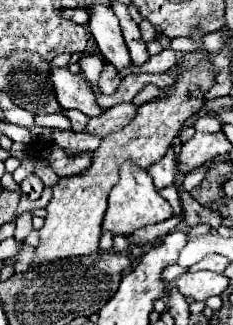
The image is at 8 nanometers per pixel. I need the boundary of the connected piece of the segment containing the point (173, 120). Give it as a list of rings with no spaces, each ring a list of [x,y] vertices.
[[[196,49],[192,53],[184,53],[184,59],[176,65],[178,79],[170,87],[172,95],[164,101],[152,101],[138,107],[136,117],[118,133],[110,133],[102,139],[100,149],[94,151],[92,165],[86,173],[76,177],[60,179],[54,185],[54,197],[46,207],[46,223],[40,229],[42,243],[36,249],[36,261],[32,267],[38,267],[46,261],[62,259],[68,255],[92,255],[98,253],[100,233],[102,233],[102,217],[106,211],[108,193],[118,183],[118,167],[120,163],[132,161],[138,167],[148,169],[152,163],[162,159],[170,149],[174,137],[180,135],[188,117],[198,113],[204,105],[204,91],[214,85],[214,69],[208,63],[208,53]]]

